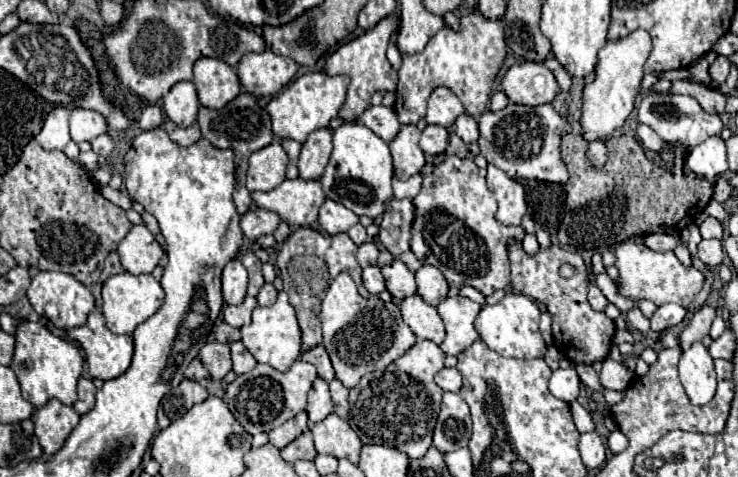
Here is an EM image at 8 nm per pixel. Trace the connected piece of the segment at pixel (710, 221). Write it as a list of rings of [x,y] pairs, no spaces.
[[[708,216],[700,224],[700,234],[702,234],[702,238],[718,238],[718,240],[722,240],[722,224],[716,218]]]

